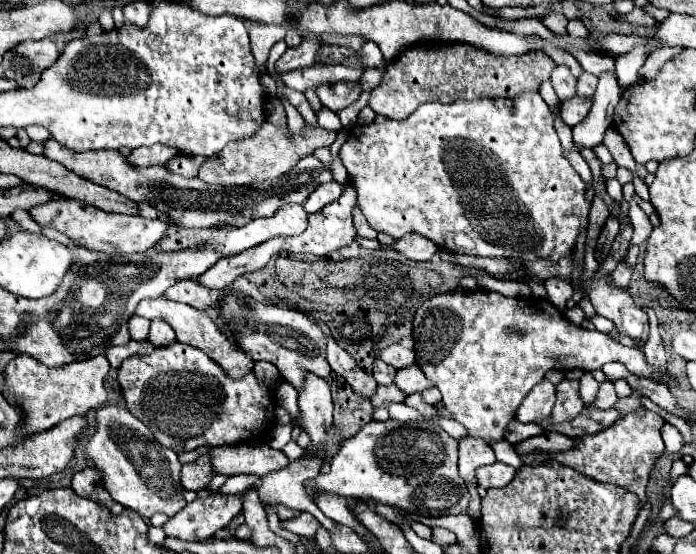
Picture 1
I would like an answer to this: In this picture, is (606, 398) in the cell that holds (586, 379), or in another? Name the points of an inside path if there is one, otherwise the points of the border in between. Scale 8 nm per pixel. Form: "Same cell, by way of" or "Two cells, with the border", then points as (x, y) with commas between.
Two cells, with the border (588, 406), (590, 403), (593, 403), (596, 400), (598, 394), (598, 387), (600, 384)

